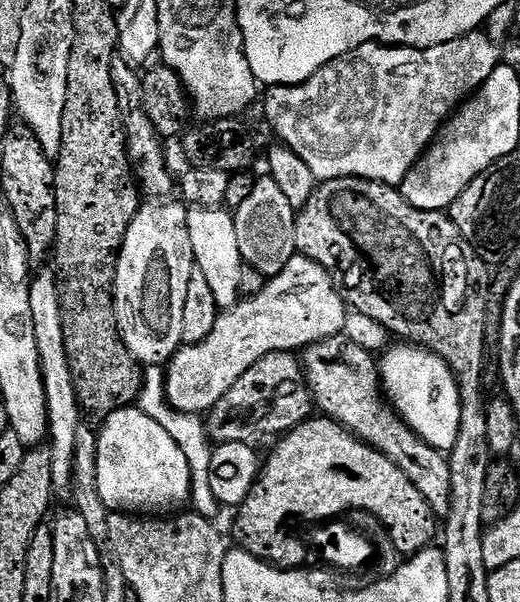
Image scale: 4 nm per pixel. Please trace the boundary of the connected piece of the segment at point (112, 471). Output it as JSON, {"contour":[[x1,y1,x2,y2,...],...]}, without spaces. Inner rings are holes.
{"contour":[[137,405,123,406,107,416,97,431,97,440,96,485,110,512,166,516,183,509,191,501,188,460,166,430]]}

